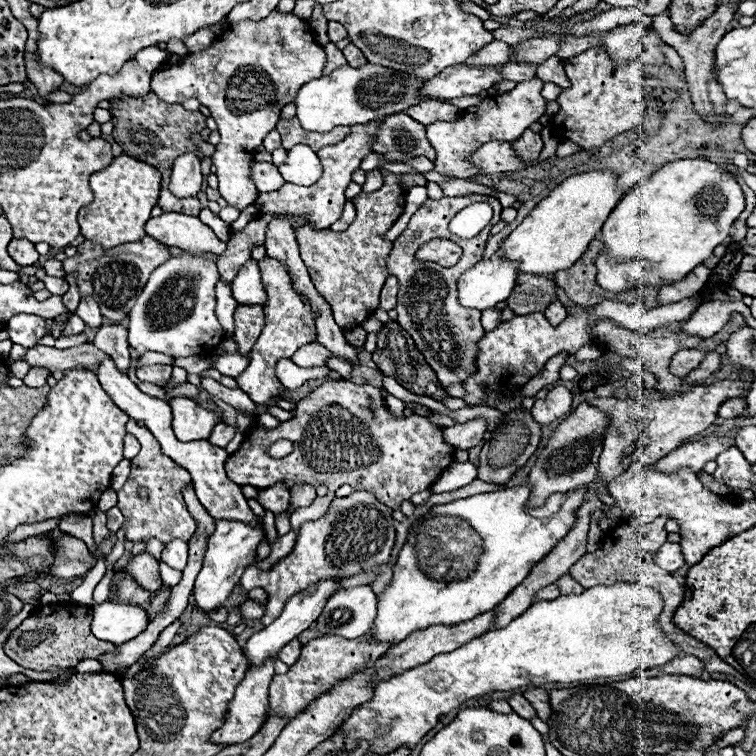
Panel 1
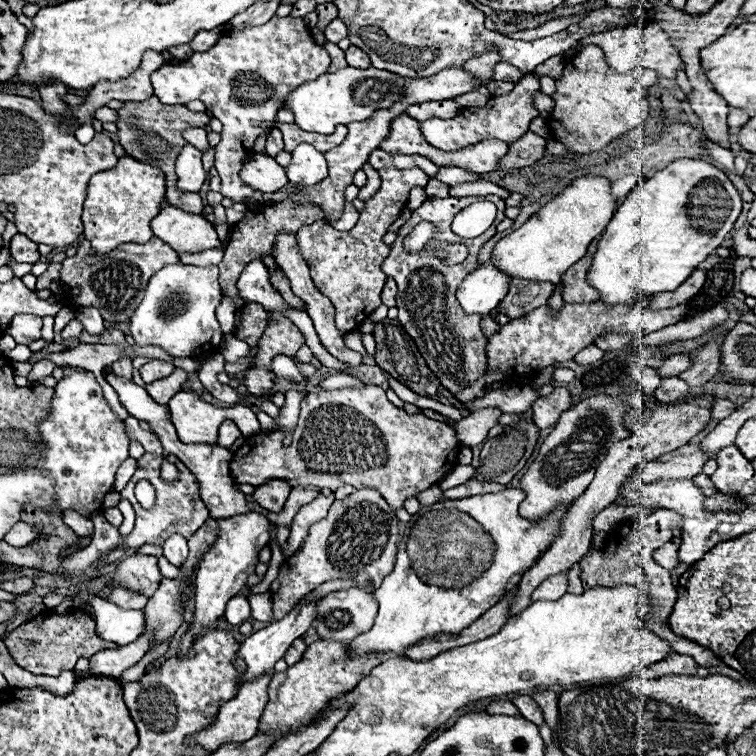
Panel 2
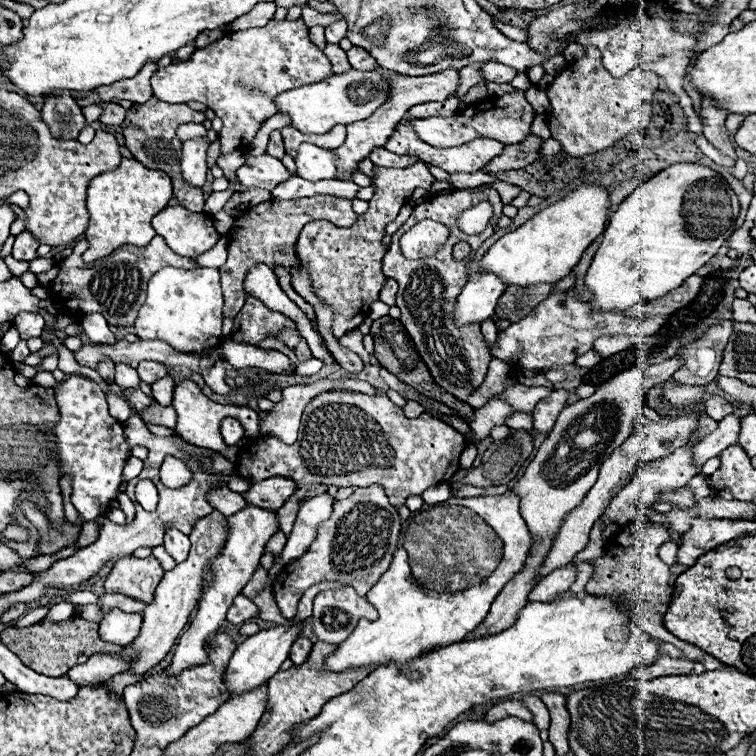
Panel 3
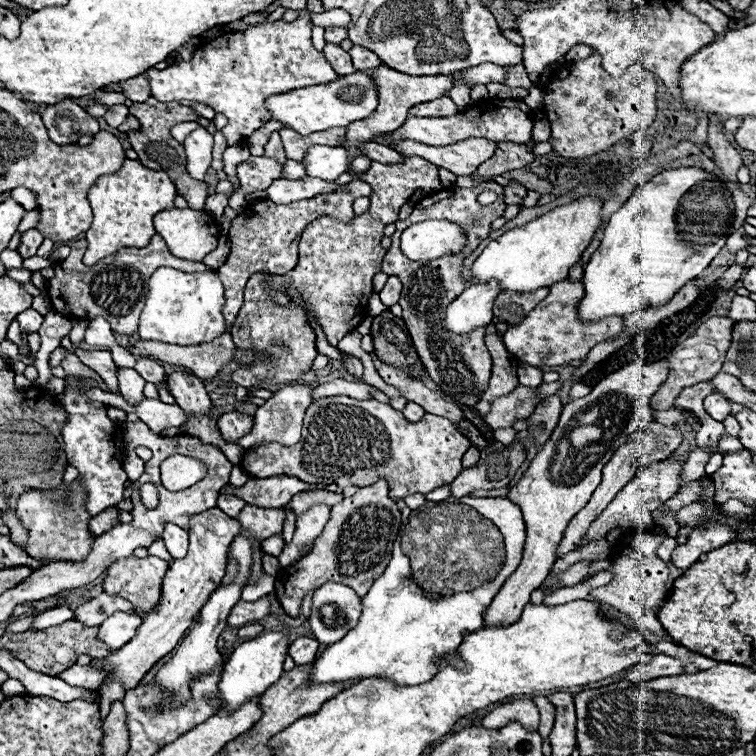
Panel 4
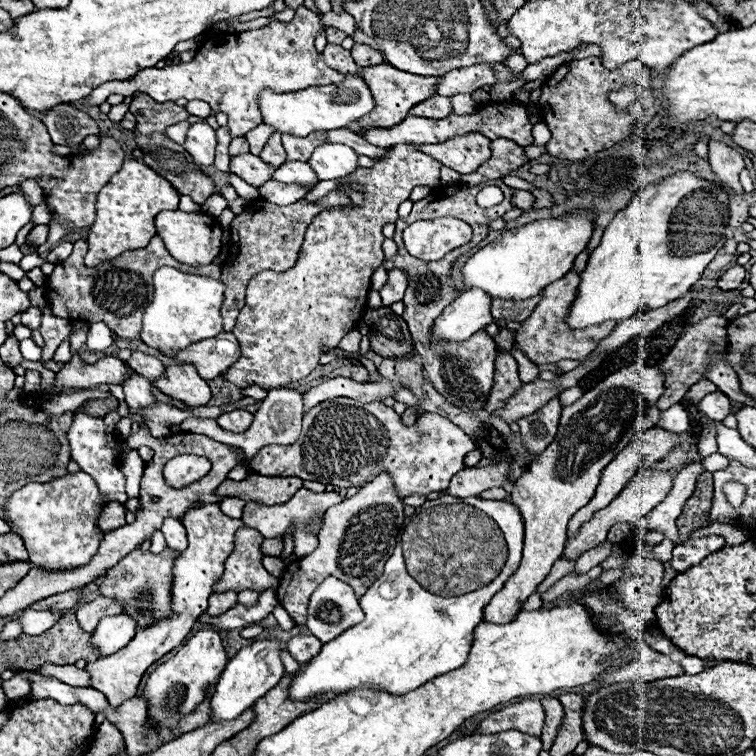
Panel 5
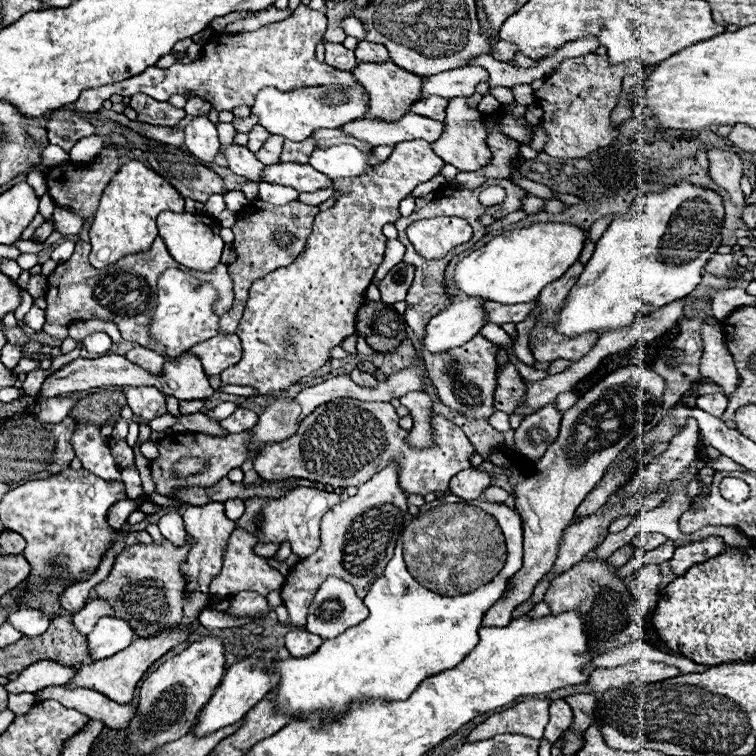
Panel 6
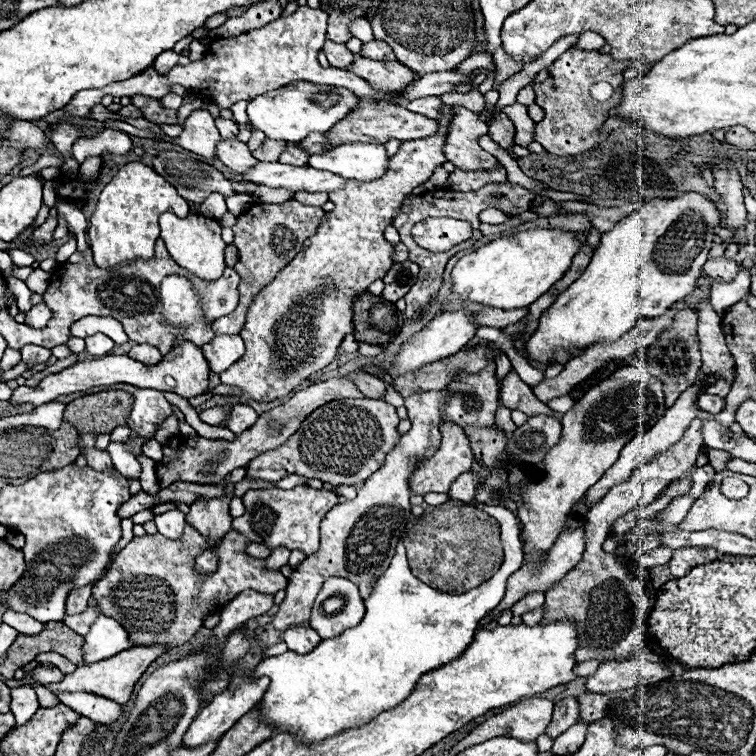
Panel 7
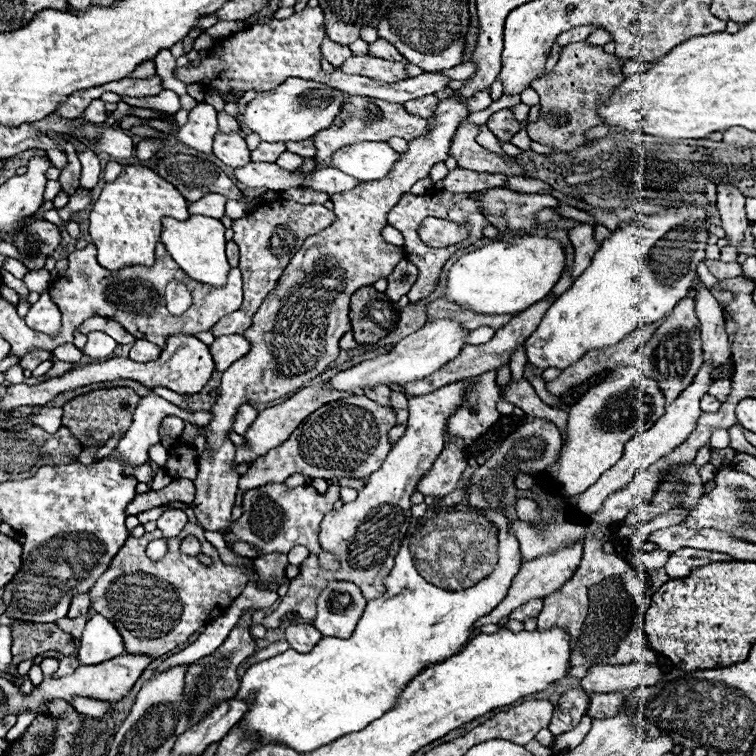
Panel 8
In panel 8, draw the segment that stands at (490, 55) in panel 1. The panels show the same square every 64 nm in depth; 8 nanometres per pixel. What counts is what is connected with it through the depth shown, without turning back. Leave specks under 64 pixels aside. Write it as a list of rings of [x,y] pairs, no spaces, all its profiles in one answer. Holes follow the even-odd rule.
[[[464,120],[460,124],[456,136],[452,138],[450,156],[454,156],[458,160],[460,168],[468,168],[474,172],[484,172],[484,174],[504,174],[506,178],[510,178],[510,176],[530,178],[530,174],[524,170],[524,166],[510,164],[502,156],[498,156],[496,152],[482,148],[476,142],[478,130],[480,130],[478,126],[468,124],[468,120]]]

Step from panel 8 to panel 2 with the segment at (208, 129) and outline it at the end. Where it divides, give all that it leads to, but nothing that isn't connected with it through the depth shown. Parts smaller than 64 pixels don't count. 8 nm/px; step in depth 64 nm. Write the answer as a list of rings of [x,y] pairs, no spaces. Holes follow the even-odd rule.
[[[186,144],[176,160],[178,188],[184,192],[198,192],[206,180],[206,170],[202,168],[202,152],[192,144]]]

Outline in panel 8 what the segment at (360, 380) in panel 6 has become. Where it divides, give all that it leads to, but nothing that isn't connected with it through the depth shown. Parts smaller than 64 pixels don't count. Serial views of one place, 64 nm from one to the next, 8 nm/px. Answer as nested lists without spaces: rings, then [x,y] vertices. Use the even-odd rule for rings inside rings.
[[[372,388],[368,392],[364,392],[370,400],[382,404],[382,406],[390,406],[390,388]]]

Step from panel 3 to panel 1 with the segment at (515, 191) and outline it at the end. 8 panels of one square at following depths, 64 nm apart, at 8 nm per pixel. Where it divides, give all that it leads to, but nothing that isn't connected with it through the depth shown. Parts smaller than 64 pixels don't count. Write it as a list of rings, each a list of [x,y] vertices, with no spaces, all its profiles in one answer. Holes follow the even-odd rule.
[[[448,180],[440,184],[446,196],[468,196],[468,194],[498,194],[498,190],[490,188],[490,186],[482,186],[476,182],[468,182],[468,180]]]

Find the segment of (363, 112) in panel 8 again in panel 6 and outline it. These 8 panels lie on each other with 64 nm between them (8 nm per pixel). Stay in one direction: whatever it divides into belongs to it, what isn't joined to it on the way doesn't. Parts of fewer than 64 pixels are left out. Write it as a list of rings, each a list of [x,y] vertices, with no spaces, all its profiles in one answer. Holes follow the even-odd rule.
[[[406,112],[400,120],[394,122],[380,118],[358,118],[340,126],[340,130],[348,136],[368,142],[370,146],[396,146],[398,142],[420,138],[434,142],[444,132],[444,122]]]

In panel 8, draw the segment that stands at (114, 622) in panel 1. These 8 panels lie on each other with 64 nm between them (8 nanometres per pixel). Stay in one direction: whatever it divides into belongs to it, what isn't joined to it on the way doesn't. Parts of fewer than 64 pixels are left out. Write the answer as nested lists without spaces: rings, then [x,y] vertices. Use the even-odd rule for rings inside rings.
[[[94,614],[82,632],[80,638],[80,662],[90,666],[90,664],[100,664],[106,660],[112,660],[124,652],[124,644],[120,634],[116,632],[114,624],[108,622],[104,616]]]

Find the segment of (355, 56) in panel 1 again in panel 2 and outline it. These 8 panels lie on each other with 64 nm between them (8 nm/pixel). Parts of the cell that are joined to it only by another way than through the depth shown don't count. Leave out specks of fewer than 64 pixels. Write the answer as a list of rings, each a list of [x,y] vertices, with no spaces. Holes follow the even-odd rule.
[[[350,46],[350,48],[346,50],[346,60],[348,60],[348,64],[350,64],[352,68],[370,68],[370,66],[372,66],[370,58],[368,58],[360,48],[356,48],[356,46]]]

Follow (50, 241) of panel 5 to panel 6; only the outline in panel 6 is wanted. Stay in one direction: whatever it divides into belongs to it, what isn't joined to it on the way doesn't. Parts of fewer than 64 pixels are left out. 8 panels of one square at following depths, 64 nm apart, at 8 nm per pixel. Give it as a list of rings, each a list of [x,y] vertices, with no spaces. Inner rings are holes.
[[[57,205],[54,208],[53,220],[54,230],[58,231],[62,236],[79,235],[84,226],[81,217]]]

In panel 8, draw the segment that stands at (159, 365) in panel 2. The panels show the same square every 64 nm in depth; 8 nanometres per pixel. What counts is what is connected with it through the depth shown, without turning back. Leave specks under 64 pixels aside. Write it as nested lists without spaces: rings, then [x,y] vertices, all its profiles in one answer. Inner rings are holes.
[[[136,340],[130,350],[130,358],[134,362],[150,362],[150,360],[156,360],[158,354],[160,354],[160,348],[148,340]]]

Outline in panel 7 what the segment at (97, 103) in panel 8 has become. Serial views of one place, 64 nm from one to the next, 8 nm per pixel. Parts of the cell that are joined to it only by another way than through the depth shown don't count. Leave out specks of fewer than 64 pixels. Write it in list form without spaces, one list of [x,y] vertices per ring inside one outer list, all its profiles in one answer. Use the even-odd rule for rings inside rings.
[[[96,104],[96,106],[90,110],[90,118],[92,118],[92,120],[98,120],[98,122],[106,122],[106,120],[110,119],[123,120],[121,115],[108,112],[102,104]]]

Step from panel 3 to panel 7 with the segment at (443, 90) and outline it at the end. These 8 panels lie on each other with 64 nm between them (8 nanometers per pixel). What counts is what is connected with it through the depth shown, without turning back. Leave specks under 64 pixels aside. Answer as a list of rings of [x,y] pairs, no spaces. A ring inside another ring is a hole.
[[[356,56],[356,60],[348,66],[348,72],[364,76],[370,84],[376,84],[376,88],[388,88],[390,92],[400,92],[404,84],[410,84],[412,78],[418,78],[400,62],[382,62],[364,56]]]

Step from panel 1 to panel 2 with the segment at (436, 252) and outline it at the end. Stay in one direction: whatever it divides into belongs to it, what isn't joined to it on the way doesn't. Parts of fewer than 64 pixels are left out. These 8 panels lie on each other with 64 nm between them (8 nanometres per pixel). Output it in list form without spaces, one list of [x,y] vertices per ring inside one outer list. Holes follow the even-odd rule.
[[[448,244],[442,250],[442,256],[446,264],[458,264],[468,256],[468,248],[464,248],[464,244]]]

